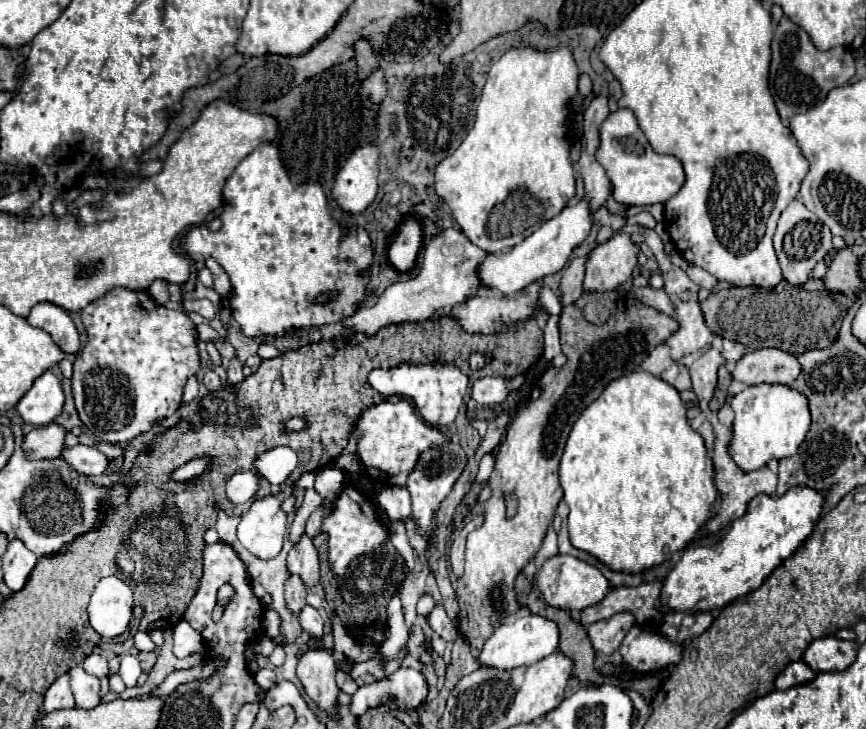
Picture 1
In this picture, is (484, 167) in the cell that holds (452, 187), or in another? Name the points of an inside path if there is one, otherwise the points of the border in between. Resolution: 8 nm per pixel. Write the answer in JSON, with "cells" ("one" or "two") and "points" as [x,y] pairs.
{"cells":"one","points":[[471,182]]}

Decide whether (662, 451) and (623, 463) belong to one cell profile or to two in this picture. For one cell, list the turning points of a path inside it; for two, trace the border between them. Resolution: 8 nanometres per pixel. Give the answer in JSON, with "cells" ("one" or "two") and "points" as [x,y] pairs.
{"cells":"one","points":[[643,461]]}

